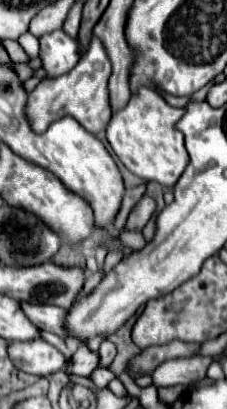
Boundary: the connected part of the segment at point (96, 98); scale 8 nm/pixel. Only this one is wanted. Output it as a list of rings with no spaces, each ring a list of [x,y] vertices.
[[[92,37],[88,49],[84,51],[82,59],[78,61],[78,65],[72,71],[68,71],[60,77],[50,77],[48,81],[42,79],[38,83],[38,87],[30,93],[28,115],[32,115],[32,127],[36,127],[36,131],[44,131],[44,127],[48,127],[48,123],[52,123],[64,115],[70,115],[90,133],[104,131],[108,117],[112,115],[110,93],[108,93],[110,73],[112,73],[112,63],[108,59],[106,47],[98,37]]]

